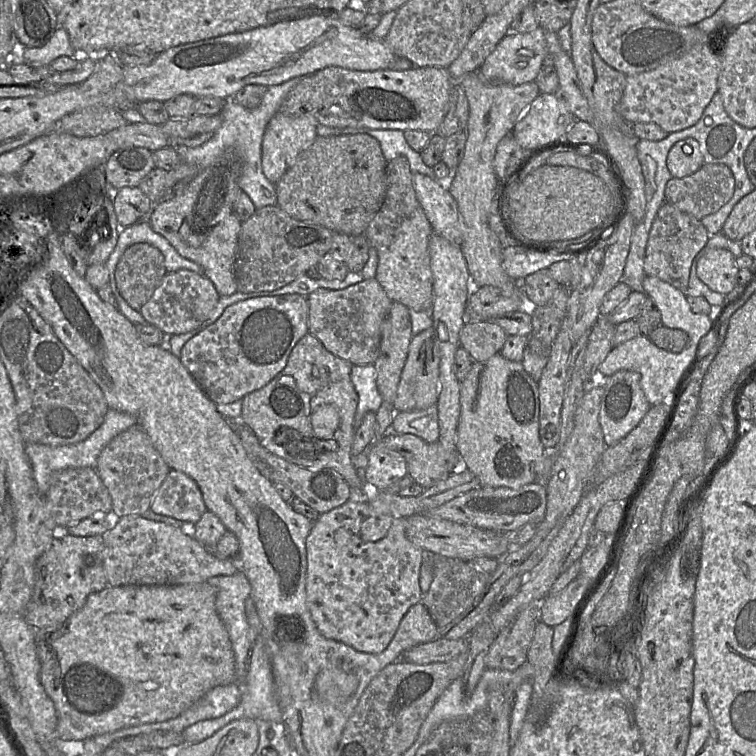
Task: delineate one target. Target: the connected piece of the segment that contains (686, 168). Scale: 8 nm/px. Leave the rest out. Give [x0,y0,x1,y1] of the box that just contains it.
[666,138,704,178]

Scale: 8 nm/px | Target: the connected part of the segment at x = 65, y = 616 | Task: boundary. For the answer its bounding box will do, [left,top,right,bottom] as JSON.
[24,527,108,630]

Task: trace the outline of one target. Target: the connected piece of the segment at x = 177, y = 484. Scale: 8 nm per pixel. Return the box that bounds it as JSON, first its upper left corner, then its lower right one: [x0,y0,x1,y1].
[150,470,207,525]

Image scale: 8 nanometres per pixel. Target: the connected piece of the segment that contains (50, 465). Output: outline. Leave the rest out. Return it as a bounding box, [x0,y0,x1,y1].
[25,409,138,495]

